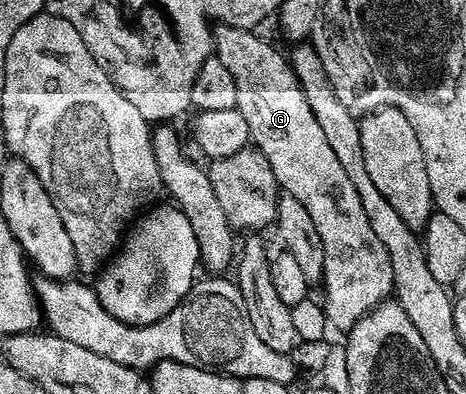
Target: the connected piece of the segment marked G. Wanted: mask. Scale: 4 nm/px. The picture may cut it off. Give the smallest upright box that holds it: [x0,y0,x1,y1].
[215,26,391,329]

